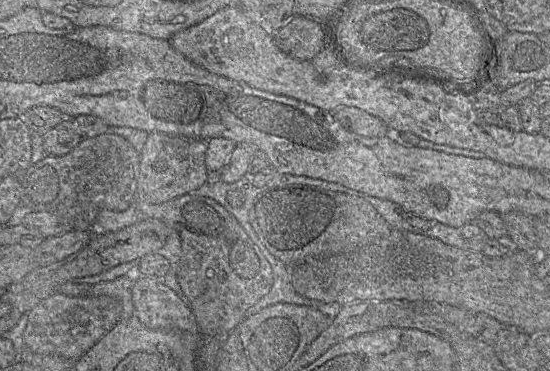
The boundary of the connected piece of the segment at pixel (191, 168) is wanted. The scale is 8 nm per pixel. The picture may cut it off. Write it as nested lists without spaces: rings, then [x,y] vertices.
[[[148,132],[148,138],[140,152],[137,199],[160,204],[200,188],[208,179],[206,151],[206,140]]]

